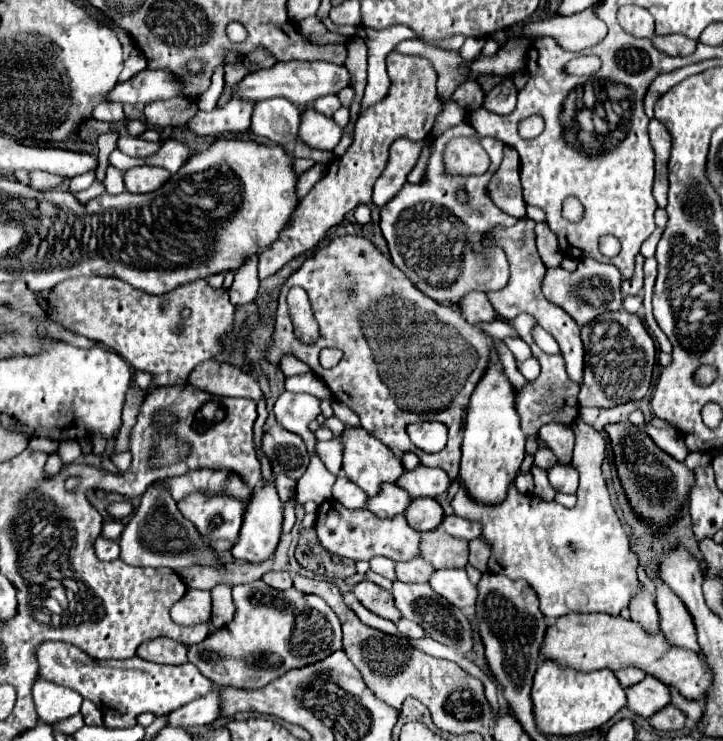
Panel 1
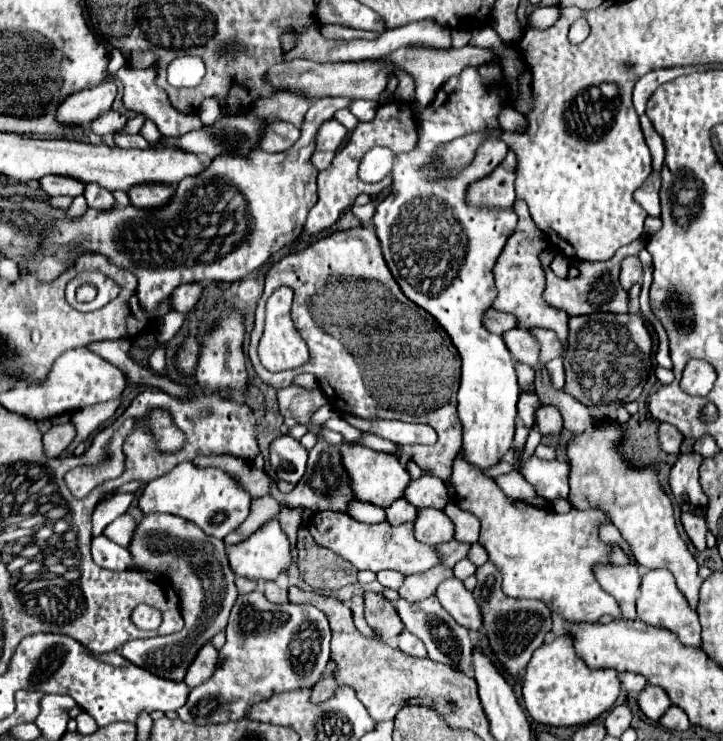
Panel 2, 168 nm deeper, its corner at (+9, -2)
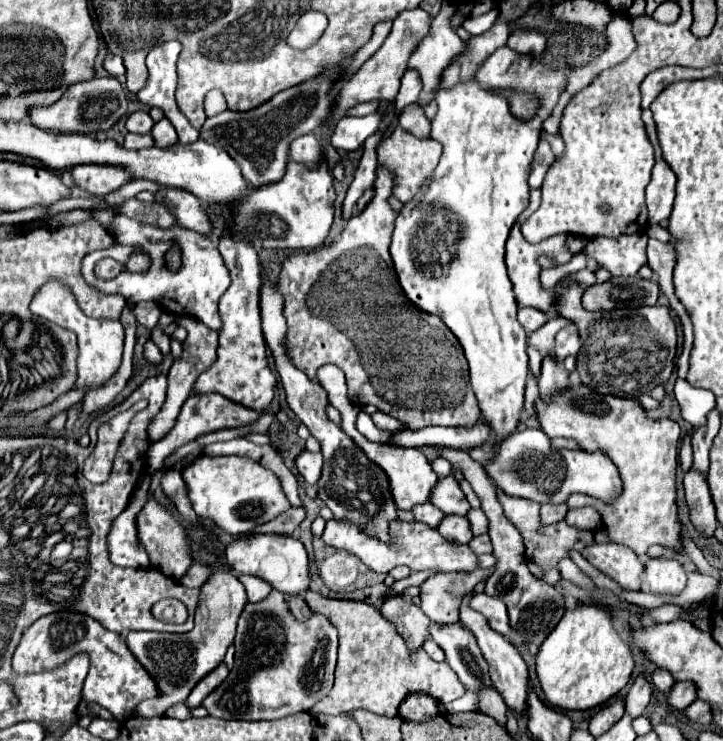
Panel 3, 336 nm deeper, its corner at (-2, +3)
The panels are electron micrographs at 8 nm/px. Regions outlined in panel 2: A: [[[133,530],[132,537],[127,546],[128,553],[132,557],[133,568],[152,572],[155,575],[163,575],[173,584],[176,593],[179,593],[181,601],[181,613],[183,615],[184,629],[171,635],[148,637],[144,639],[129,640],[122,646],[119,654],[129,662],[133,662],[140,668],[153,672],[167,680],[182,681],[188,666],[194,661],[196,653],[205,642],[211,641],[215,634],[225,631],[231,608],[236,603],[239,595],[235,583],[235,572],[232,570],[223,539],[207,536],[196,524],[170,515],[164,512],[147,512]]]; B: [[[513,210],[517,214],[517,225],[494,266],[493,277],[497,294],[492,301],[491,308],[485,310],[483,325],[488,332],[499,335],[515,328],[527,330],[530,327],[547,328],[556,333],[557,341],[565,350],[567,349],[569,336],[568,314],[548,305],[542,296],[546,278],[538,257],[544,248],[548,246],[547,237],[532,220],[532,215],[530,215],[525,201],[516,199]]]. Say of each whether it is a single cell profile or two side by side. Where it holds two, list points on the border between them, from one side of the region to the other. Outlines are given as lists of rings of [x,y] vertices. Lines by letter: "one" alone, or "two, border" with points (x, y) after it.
A: one
B: two, border (491, 308), (510, 313), (515, 318), (516, 327)

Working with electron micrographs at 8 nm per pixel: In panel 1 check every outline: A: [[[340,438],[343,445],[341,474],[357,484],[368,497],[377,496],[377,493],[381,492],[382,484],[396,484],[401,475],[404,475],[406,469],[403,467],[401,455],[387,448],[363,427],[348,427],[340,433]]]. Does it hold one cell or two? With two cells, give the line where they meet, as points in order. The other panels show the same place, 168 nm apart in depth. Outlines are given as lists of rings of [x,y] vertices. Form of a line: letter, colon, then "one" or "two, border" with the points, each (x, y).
A: one

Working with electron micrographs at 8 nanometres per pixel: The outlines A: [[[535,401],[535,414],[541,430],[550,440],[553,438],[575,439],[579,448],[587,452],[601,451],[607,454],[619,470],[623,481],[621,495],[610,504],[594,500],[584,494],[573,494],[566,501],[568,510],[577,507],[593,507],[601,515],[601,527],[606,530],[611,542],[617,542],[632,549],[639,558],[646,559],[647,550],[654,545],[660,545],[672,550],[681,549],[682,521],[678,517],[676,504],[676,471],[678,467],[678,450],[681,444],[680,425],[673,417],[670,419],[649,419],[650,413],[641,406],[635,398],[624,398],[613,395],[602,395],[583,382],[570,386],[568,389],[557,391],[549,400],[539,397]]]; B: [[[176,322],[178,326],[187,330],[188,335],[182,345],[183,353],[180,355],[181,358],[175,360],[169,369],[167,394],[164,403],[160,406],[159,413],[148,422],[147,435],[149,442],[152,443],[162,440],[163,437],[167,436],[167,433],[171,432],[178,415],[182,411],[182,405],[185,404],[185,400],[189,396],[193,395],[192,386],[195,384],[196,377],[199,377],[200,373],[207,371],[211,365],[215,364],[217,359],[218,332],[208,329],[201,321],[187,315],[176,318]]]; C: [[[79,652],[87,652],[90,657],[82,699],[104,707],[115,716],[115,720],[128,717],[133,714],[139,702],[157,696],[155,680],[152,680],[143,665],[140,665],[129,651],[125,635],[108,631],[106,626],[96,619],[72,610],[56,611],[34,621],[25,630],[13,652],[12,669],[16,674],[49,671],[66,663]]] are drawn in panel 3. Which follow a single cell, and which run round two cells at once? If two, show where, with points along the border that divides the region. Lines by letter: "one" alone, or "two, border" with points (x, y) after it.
A: one
B: one
C: one

